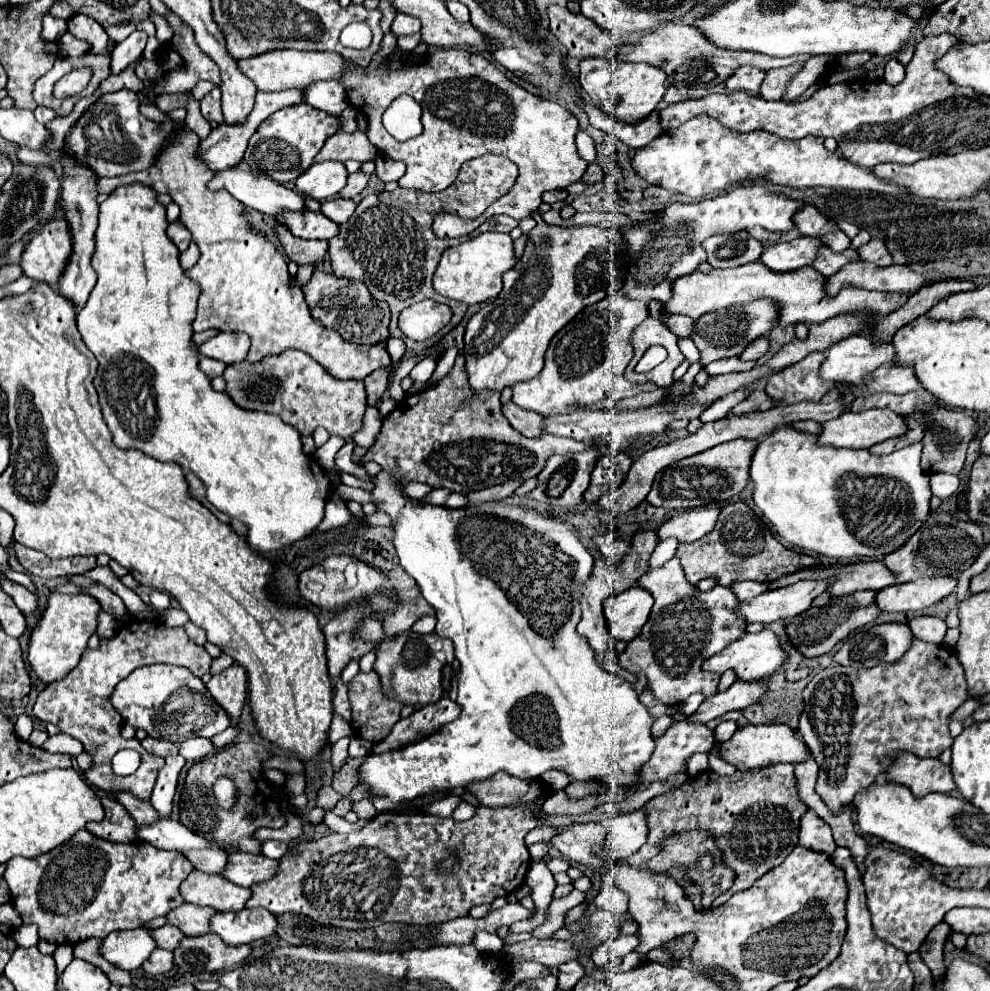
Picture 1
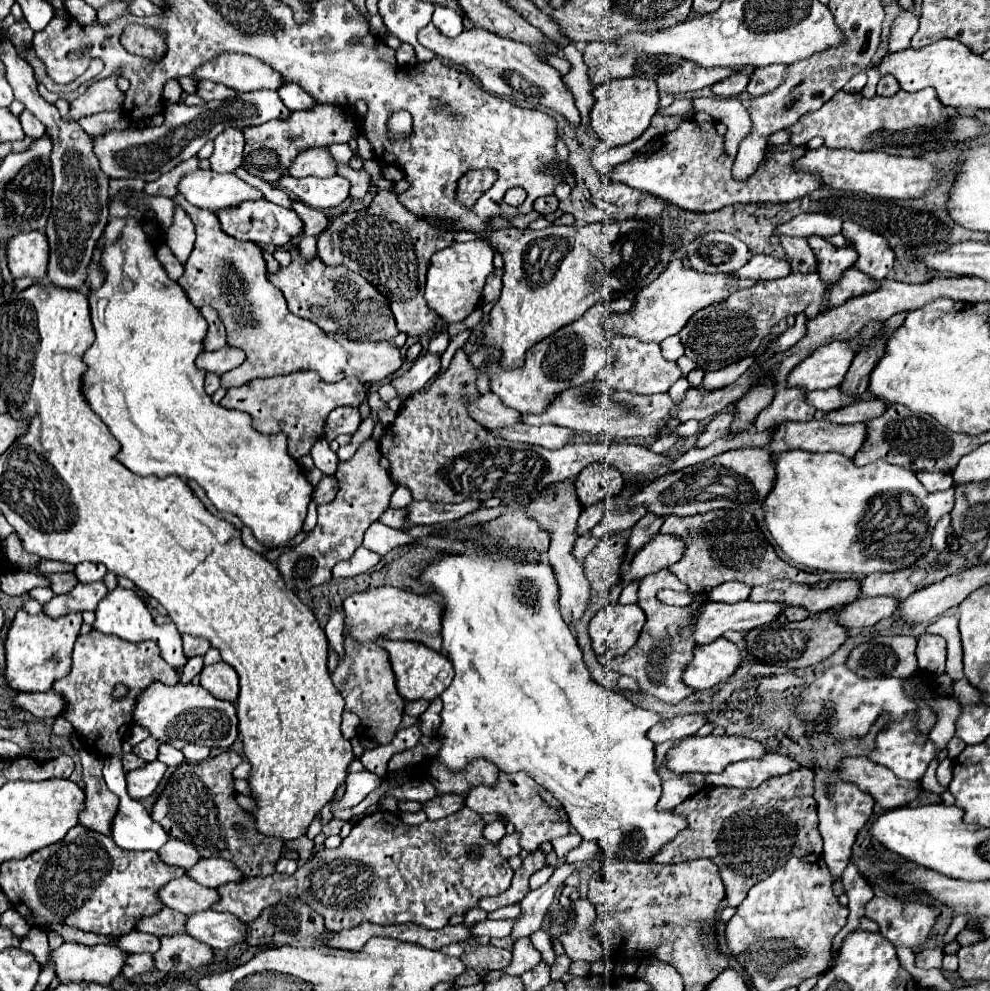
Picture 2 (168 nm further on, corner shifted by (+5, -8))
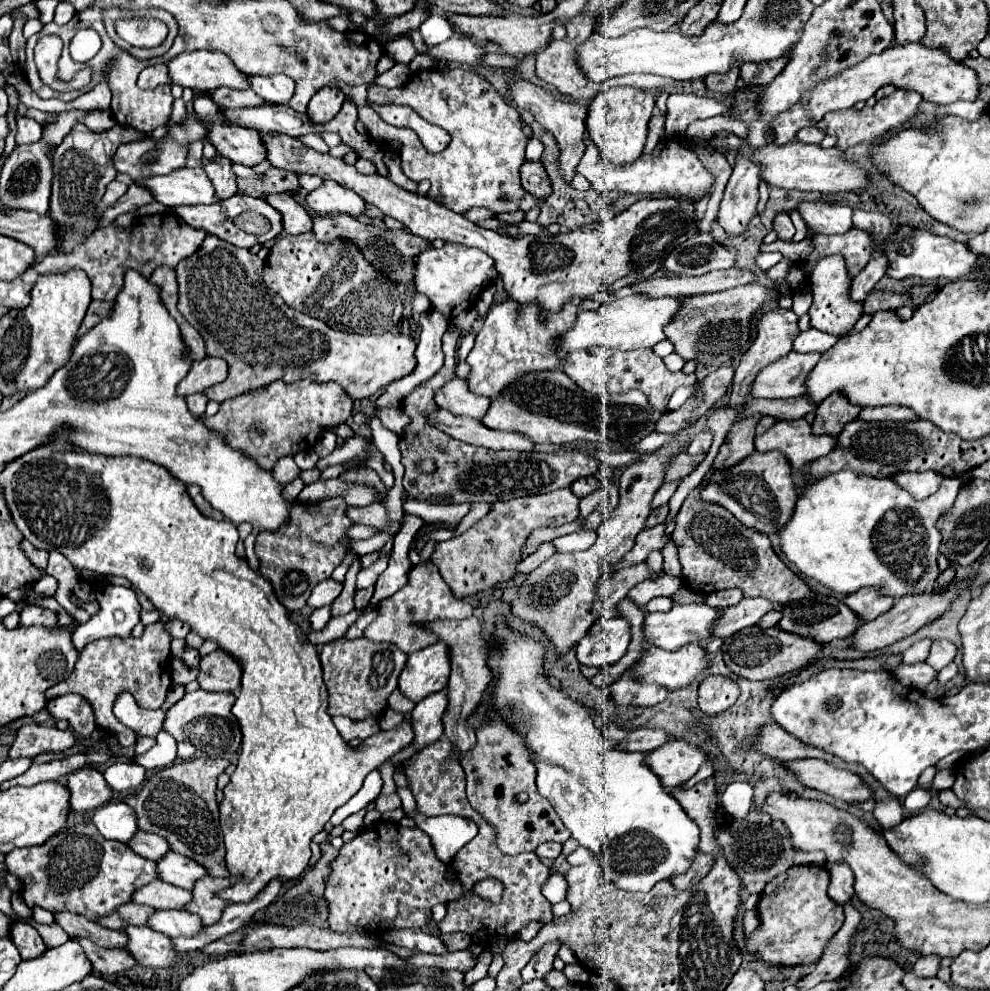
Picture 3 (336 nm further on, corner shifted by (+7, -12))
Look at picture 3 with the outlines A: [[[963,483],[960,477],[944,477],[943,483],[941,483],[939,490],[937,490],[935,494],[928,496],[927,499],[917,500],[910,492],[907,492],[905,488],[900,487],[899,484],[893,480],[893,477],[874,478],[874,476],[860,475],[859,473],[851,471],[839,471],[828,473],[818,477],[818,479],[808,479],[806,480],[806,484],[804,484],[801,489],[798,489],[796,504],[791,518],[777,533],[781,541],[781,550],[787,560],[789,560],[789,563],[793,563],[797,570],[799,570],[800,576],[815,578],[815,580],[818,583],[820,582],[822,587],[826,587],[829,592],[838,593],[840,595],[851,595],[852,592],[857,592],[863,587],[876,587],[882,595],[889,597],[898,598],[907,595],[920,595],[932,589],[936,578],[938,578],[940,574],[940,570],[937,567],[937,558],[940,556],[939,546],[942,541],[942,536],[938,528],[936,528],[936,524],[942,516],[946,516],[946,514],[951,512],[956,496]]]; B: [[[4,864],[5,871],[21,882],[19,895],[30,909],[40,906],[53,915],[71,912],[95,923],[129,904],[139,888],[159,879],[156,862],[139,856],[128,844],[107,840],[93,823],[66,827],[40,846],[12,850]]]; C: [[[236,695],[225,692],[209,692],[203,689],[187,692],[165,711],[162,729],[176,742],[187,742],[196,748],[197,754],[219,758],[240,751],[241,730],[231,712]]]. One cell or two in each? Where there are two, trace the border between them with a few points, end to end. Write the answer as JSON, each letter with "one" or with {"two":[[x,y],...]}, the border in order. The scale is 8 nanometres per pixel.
{"A":"one","B":"one","C":"one"}

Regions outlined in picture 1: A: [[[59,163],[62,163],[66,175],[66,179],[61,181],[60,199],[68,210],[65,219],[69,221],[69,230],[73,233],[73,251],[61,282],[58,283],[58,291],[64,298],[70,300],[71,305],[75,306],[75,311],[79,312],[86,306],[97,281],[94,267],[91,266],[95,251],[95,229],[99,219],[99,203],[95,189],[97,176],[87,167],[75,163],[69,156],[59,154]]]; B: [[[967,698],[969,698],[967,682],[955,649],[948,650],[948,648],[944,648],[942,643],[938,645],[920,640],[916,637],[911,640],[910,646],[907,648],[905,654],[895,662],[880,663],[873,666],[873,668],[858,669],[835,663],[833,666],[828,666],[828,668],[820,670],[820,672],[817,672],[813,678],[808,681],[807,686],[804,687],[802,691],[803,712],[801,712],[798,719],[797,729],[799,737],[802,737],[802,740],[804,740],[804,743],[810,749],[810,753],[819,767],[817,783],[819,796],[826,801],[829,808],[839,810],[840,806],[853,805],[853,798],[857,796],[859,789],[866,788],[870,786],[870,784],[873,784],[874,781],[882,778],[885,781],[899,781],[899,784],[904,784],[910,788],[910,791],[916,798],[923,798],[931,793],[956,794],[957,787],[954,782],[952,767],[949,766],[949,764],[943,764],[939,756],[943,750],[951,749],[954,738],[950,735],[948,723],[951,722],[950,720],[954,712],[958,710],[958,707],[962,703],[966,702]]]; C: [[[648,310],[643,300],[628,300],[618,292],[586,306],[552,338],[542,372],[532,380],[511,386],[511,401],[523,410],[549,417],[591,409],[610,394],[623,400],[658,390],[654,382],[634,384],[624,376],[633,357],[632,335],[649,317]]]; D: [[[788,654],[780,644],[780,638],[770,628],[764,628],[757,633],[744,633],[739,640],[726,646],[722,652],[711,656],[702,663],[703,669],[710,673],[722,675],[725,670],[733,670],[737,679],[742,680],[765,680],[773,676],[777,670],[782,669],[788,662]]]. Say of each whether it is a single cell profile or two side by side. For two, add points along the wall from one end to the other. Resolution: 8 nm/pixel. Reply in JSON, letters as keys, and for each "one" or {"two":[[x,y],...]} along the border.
{"A":"one","B":{"two":[[938,758],[898,751],[895,754],[895,761],[883,778]]},"C":"one","D":"one"}

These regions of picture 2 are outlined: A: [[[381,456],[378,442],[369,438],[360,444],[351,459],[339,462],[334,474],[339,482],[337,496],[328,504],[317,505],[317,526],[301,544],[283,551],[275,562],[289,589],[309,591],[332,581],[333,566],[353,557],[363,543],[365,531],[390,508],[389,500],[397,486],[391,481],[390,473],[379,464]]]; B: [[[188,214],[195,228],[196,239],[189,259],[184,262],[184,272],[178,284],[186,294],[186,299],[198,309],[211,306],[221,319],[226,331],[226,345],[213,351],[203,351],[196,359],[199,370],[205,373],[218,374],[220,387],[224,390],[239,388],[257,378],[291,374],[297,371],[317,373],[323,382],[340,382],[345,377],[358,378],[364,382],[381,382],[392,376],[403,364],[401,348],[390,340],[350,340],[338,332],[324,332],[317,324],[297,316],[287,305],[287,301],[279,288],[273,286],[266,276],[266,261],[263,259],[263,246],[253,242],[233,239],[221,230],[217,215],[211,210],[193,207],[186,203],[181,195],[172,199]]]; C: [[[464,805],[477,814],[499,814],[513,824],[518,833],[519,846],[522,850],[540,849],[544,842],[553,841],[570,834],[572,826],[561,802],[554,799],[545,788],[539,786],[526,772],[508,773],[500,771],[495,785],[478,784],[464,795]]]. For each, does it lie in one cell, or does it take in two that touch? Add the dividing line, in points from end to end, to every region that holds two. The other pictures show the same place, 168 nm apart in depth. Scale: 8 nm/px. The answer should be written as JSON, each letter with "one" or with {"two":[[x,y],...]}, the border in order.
{"A":"one","B":{"two":[[226,345],[238,347],[245,354],[245,357],[239,365],[219,376]]},"C":"one"}

